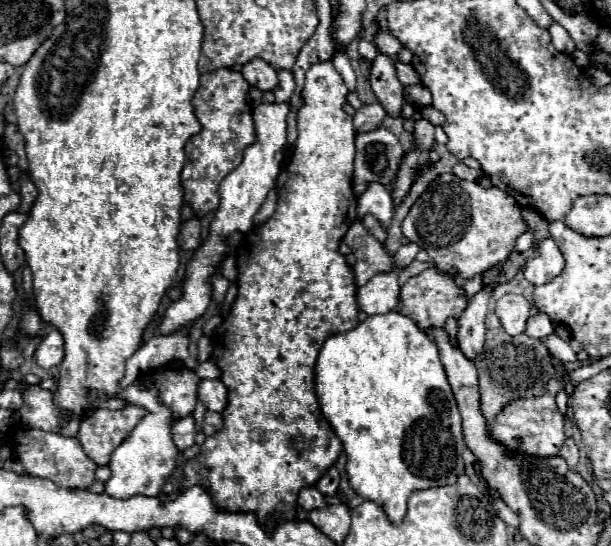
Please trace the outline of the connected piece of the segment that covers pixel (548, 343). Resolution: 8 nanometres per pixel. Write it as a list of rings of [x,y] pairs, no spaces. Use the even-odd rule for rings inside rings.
[[[550,334],[546,338],[542,338],[542,344],[550,350],[550,354],[556,358],[556,360],[568,360],[568,362],[574,362],[576,360],[576,352],[572,352],[572,348],[568,346],[568,342],[564,342],[560,336],[556,334]]]

